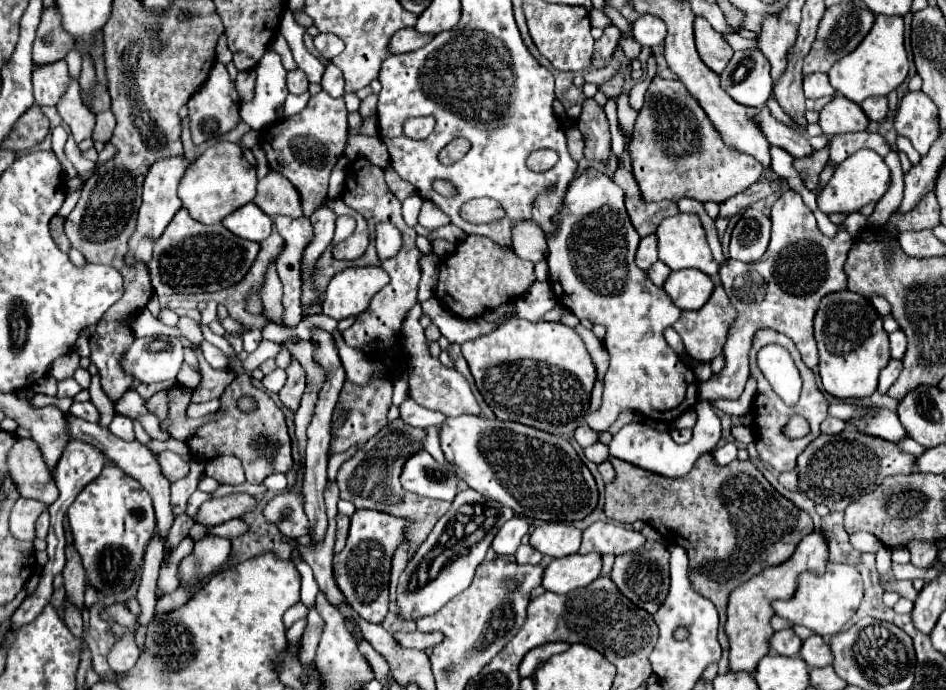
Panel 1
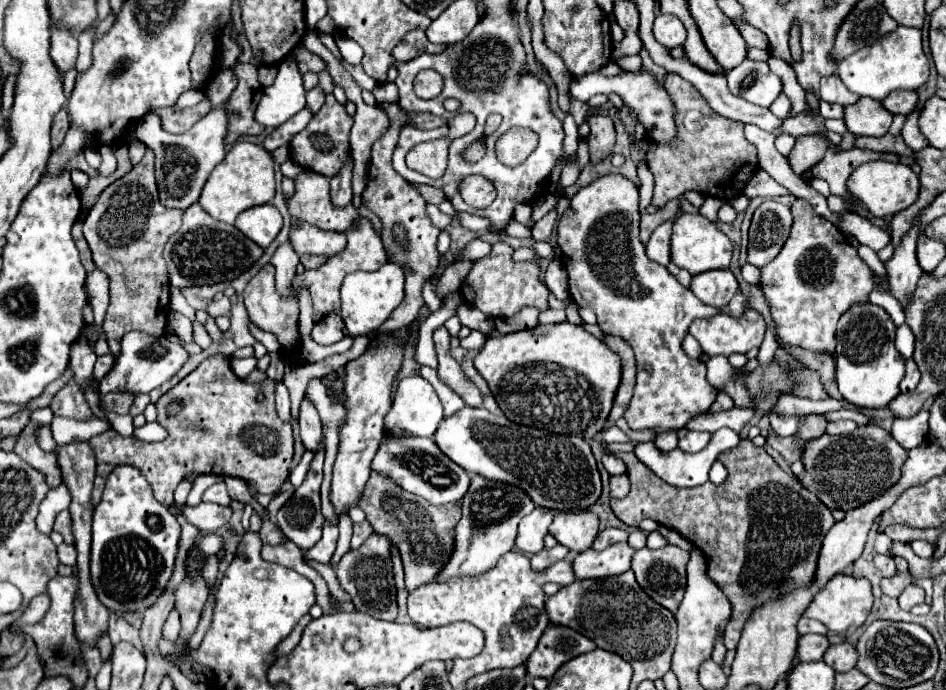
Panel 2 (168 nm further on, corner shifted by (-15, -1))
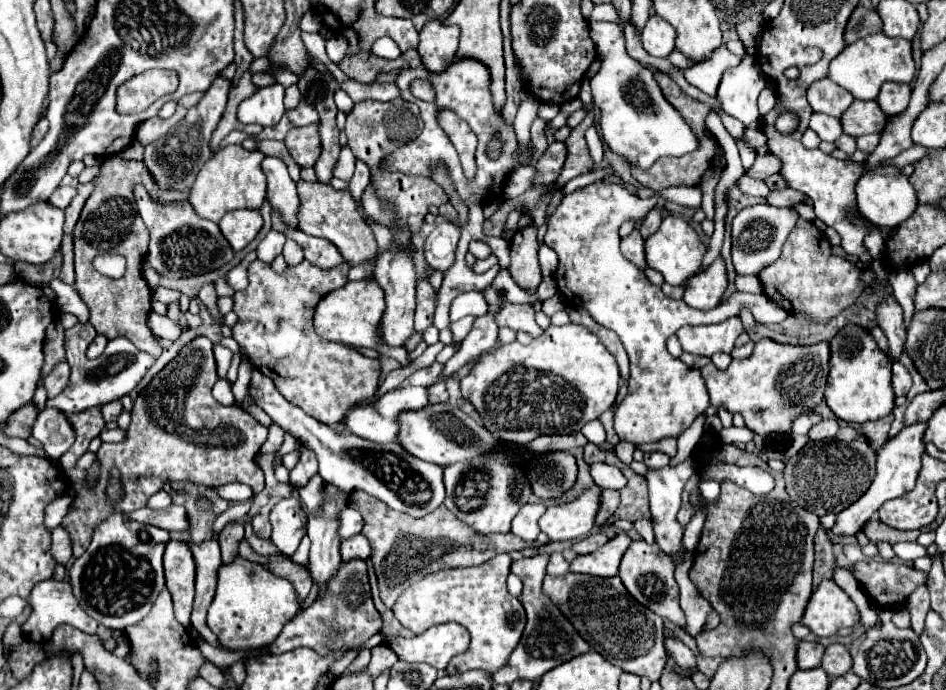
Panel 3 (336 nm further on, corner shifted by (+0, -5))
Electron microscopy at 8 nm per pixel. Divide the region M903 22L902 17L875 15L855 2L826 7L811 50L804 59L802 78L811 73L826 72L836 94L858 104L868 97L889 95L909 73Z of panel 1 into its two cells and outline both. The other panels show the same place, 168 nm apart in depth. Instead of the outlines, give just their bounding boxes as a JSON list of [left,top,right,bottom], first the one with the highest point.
[[802,2,876,78],[826,15,910,104]]

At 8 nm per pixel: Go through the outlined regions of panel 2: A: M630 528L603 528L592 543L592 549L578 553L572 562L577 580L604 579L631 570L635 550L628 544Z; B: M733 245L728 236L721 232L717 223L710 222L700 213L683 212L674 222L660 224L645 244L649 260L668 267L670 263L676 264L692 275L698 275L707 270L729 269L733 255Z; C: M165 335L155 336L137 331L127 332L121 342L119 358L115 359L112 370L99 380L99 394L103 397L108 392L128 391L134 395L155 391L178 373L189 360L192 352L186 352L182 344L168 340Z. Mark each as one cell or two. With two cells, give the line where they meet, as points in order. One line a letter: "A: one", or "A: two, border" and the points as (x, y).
A: two, border (626, 541), (612, 543), (602, 550), (592, 549)
B: two, border (673, 222), (669, 247), (671, 262)
C: one

